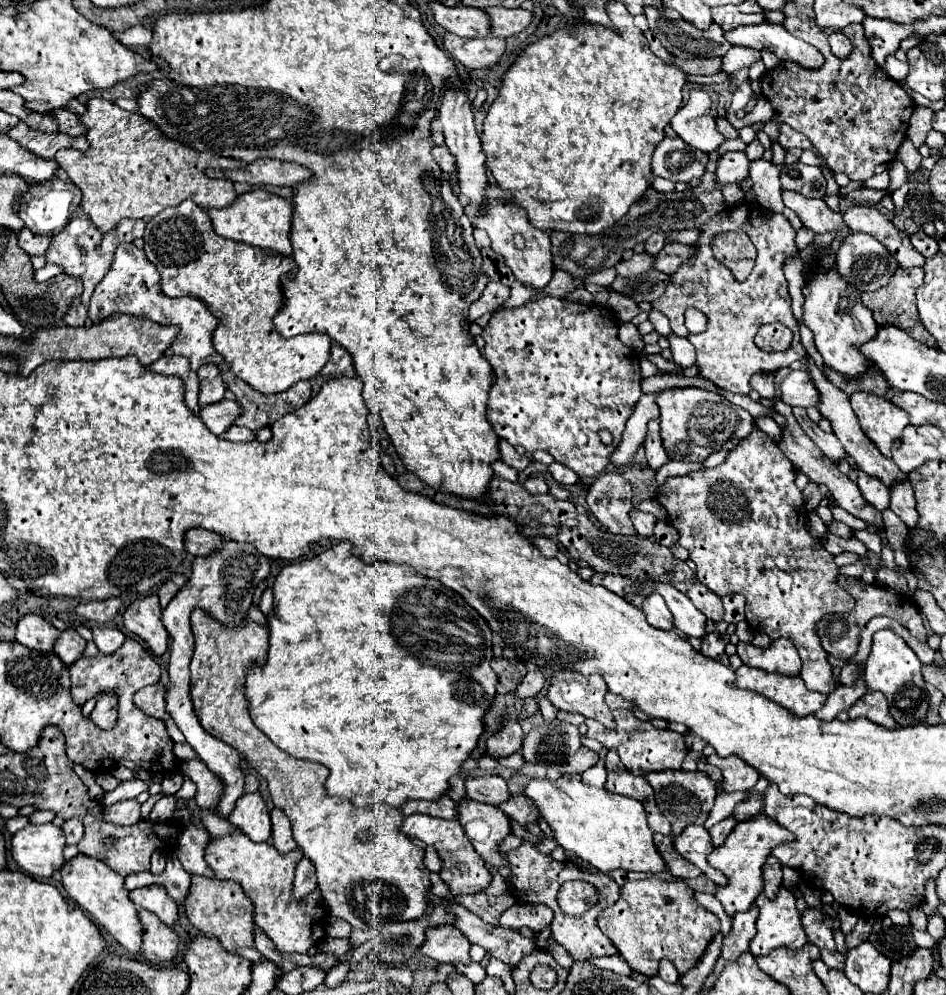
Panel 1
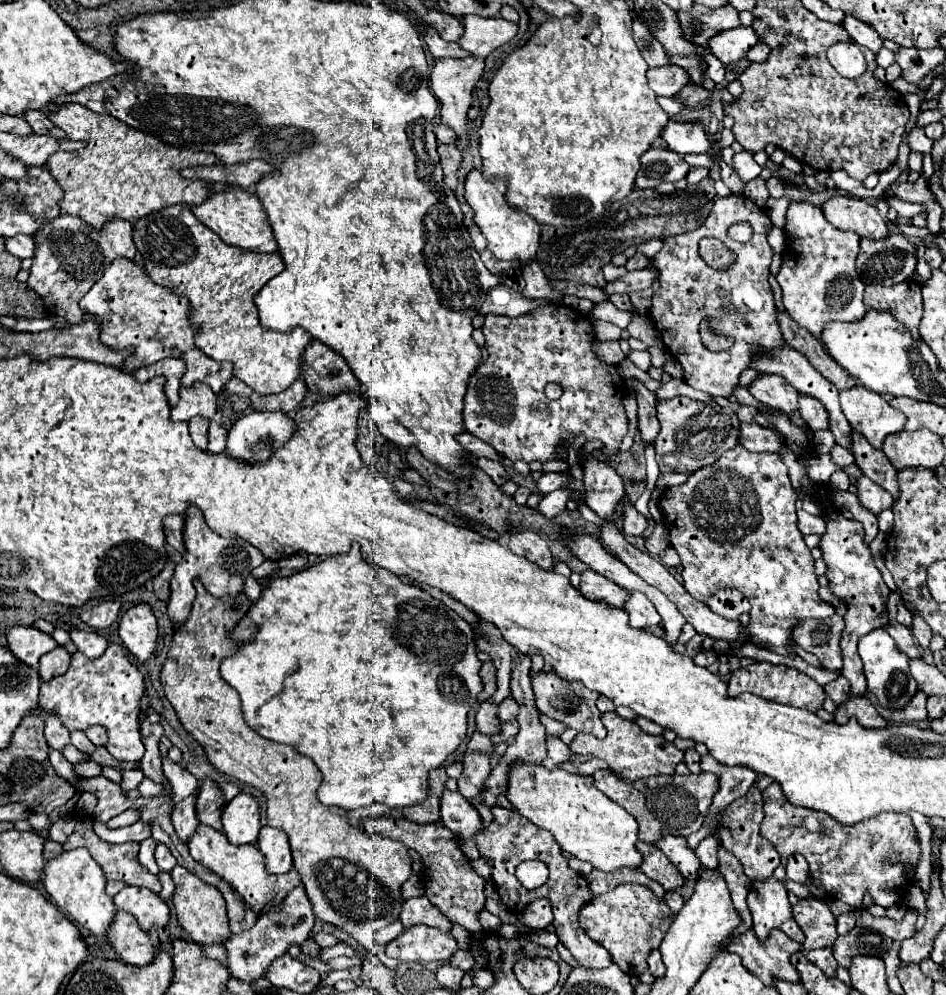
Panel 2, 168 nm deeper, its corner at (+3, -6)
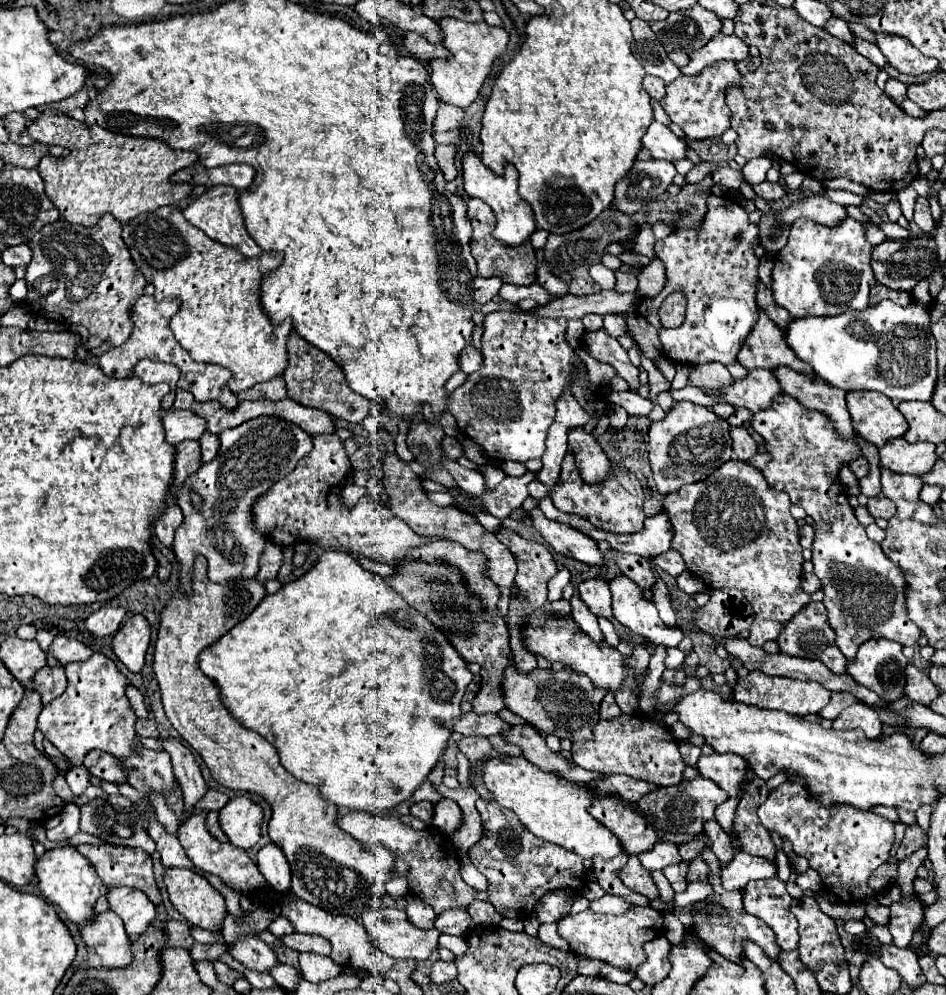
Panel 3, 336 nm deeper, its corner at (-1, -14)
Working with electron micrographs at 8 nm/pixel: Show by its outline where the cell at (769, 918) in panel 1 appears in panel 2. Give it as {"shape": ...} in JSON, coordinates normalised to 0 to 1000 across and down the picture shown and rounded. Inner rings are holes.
{"shape":[[[819,879],[794,887],[790,912],[794,916],[796,934],[802,944],[809,944],[819,932],[823,932],[840,948],[847,948],[851,944],[849,936],[836,920],[832,893]]]}

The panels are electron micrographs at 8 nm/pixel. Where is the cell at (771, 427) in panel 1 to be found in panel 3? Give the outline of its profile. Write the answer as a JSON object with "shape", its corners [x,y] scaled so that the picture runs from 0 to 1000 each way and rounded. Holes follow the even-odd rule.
{"shape":[[[779,411],[768,423],[771,423],[771,427],[773,429],[785,429],[785,427],[790,427],[792,425],[792,421],[794,421],[794,415],[792,413],[785,413],[785,411]]]}

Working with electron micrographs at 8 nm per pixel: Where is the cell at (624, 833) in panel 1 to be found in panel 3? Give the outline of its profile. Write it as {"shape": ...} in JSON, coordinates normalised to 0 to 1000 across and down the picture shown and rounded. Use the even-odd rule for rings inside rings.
{"shape":[[[521,759],[508,769],[508,775],[515,793],[523,799],[523,805],[534,813],[540,813],[566,841],[608,855],[614,863],[623,865],[631,859],[644,865],[656,857],[663,857],[650,839],[646,839],[646,835],[642,835],[642,831],[637,831],[637,827],[623,817],[623,809],[627,805],[625,795],[580,779],[557,767],[553,761]]]}

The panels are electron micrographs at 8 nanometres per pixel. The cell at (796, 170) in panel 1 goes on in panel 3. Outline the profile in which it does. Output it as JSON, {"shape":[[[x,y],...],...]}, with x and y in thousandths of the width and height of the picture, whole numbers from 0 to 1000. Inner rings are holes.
{"shape":[[[807,182],[807,184],[798,186],[796,192],[798,192],[798,196],[802,196],[802,198],[807,198],[811,202],[826,200],[832,194],[832,190],[826,184],[813,184],[813,182]]]}

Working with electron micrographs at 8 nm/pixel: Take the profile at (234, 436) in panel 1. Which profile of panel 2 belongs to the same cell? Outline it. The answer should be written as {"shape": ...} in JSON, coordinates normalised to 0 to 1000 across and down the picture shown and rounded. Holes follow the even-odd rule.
{"shape":[[[223,423],[221,425],[221,433],[219,433],[219,439],[221,439],[221,453],[223,455],[236,455],[238,453],[238,445],[240,445],[240,431],[234,429],[232,425]]]}

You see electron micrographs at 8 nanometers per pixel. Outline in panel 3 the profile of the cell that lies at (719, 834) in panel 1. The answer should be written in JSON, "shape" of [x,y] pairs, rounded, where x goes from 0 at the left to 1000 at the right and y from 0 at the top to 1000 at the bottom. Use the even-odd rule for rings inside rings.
{"shape":[[[737,861],[737,863],[733,863],[730,869],[728,869],[726,885],[745,885],[749,877],[752,877],[752,873],[747,871],[747,865],[743,865],[743,861]]]}

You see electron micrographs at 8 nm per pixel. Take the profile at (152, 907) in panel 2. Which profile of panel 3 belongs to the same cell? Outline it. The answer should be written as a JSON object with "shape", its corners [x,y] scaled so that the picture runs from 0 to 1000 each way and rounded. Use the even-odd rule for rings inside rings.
{"shape":[[[122,891],[113,897],[113,904],[117,916],[122,916],[130,924],[138,946],[143,946],[166,922],[164,910],[147,893]]]}

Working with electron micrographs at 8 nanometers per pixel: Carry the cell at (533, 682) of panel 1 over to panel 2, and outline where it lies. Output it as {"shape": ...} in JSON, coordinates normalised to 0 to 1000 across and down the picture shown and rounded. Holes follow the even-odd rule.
{"shape":[[[536,701],[536,703],[525,711],[525,723],[527,723],[530,727],[534,727],[534,725],[542,725],[544,719],[547,719],[547,715],[549,715],[549,709],[544,707],[544,703]]]}

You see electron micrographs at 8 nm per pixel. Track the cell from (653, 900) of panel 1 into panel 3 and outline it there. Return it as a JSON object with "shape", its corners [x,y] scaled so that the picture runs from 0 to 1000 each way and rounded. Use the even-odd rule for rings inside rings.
{"shape":[[[675,910],[663,914],[656,920],[631,920],[618,914],[610,920],[597,920],[591,926],[591,940],[601,946],[606,958],[640,966],[648,972],[663,976],[673,976],[673,972],[684,964],[680,956],[682,948],[701,940],[701,936],[703,936],[701,918],[690,912],[675,912]]]}

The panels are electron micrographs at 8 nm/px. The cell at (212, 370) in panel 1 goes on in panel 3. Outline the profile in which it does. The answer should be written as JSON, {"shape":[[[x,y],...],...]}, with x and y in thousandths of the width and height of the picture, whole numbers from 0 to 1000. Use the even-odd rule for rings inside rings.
{"shape":[[[179,413],[172,421],[177,443],[187,447],[193,441],[210,441],[219,433],[219,425],[204,413]]]}

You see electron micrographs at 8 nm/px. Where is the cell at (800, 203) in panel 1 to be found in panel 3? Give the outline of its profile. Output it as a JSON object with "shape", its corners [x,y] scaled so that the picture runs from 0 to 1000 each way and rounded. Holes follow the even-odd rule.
{"shape":[[[842,220],[834,230],[832,246],[819,256],[817,298],[838,321],[855,317],[889,317],[891,313],[912,313],[919,309],[919,290],[925,286],[919,258],[921,244],[914,240],[912,226],[893,220],[887,228],[872,228],[855,220]]]}

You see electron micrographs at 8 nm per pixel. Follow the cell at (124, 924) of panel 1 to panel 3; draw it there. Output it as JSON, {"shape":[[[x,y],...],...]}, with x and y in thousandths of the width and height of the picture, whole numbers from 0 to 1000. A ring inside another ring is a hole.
{"shape":[[[58,851],[52,853],[39,867],[37,877],[41,883],[43,899],[54,908],[60,910],[73,926],[77,926],[84,932],[90,932],[92,928],[100,926],[100,906],[111,895],[105,879],[100,877],[100,871],[96,871],[94,863],[81,857],[77,851]]]}

